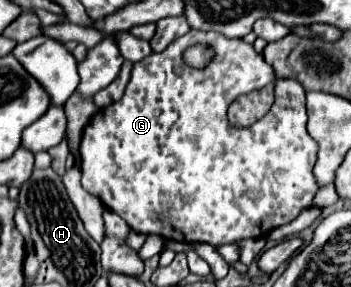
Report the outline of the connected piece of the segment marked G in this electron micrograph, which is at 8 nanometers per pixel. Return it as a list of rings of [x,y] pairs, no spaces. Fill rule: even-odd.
[[[190,30],[188,34],[180,36],[178,40],[174,40],[162,54],[150,54],[148,58],[140,60],[134,64],[134,70],[132,70],[132,78],[126,86],[126,92],[124,96],[98,110],[90,124],[84,128],[82,132],[82,142],[80,142],[80,172],[82,172],[82,188],[86,192],[90,192],[92,196],[100,198],[102,204],[116,212],[120,218],[126,220],[126,224],[136,230],[136,232],[142,232],[142,234],[158,234],[166,240],[178,240],[178,242],[208,242],[208,244],[232,244],[236,240],[246,240],[246,238],[264,238],[270,230],[282,226],[282,224],[288,224],[292,222],[302,210],[308,210],[308,208],[314,208],[314,202],[312,198],[316,196],[316,190],[320,190],[314,174],[312,174],[312,168],[316,164],[316,142],[308,136],[306,132],[306,90],[296,82],[296,80],[276,80],[274,82],[274,94],[276,94],[276,100],[270,108],[270,112],[258,120],[256,124],[248,126],[248,128],[236,128],[228,122],[228,106],[240,96],[240,94],[248,94],[252,90],[258,90],[258,88],[264,88],[264,84],[270,84],[274,80],[274,70],[270,64],[266,64],[266,60],[262,58],[262,54],[258,54],[252,44],[246,44],[242,38],[224,38],[222,34],[216,34],[216,32],[200,32],[200,30]],[[192,44],[210,44],[212,50],[214,50],[214,60],[210,62],[208,68],[204,70],[194,70],[194,68],[188,68],[182,60],[182,52],[192,46]]]

